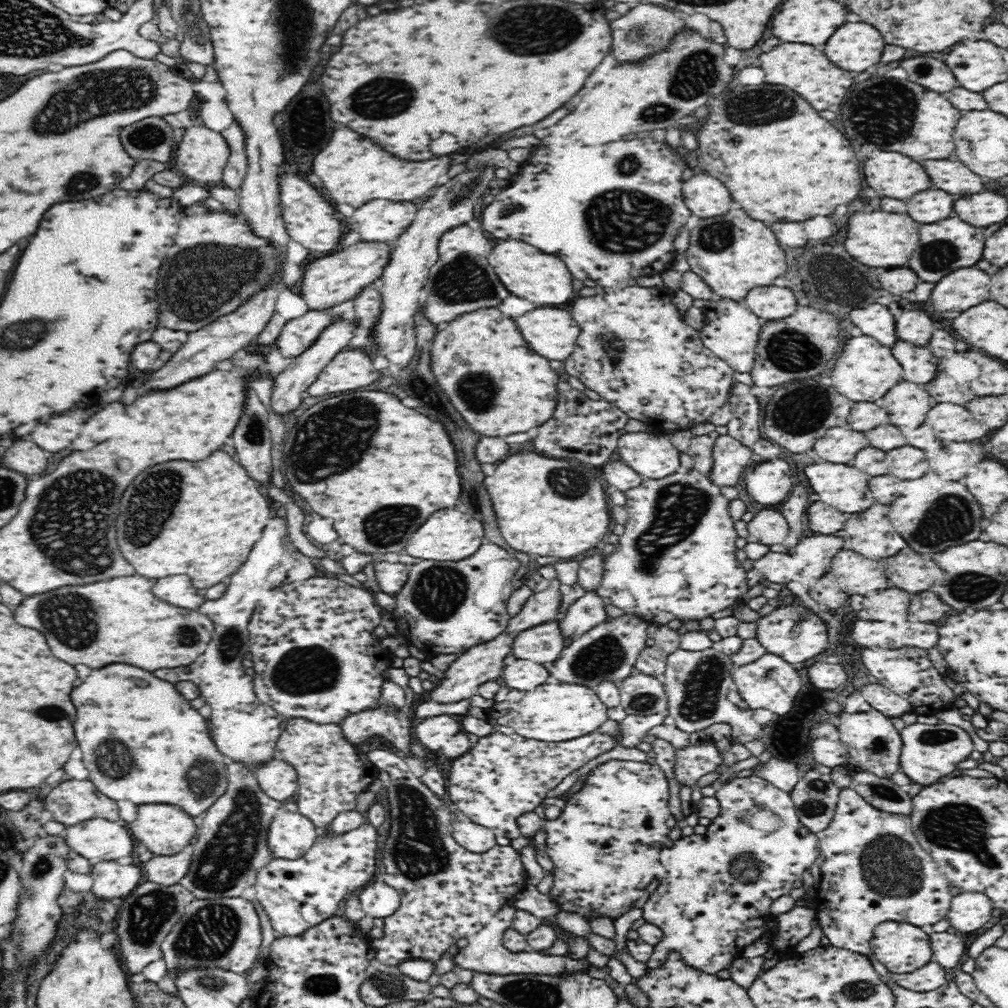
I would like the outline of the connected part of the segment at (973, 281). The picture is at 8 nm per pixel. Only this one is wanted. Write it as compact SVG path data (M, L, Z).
M958 268L936 284L930 300L938 312L964 312L988 298L990 276L976 268Z

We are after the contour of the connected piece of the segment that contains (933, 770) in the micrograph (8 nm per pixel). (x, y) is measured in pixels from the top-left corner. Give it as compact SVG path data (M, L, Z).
M916 722L906 725L901 732L902 750L900 768L910 779L911 784L920 784L921 788L937 783L940 779L956 770L959 762L966 760L974 750L974 743L964 729L947 723L938 725Z

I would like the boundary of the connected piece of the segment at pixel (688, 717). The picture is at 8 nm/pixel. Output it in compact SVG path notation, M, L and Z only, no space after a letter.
M710 647L706 650L692 652L690 650L675 650L668 655L667 665L662 675L661 681L668 699L668 719L682 732L689 735L692 733L705 731L708 726L713 724L730 725L731 737L735 743L746 744L752 740L761 738L763 727L753 719L753 710L750 708L740 708L737 704L730 702L726 698L726 694L730 689L735 689L732 674L732 661L730 655L722 652L719 647Z

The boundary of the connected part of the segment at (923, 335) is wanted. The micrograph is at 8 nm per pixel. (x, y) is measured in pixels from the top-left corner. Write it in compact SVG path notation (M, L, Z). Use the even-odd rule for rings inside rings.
M904 310L896 320L897 339L915 346L927 347L933 332L932 320L922 310Z

